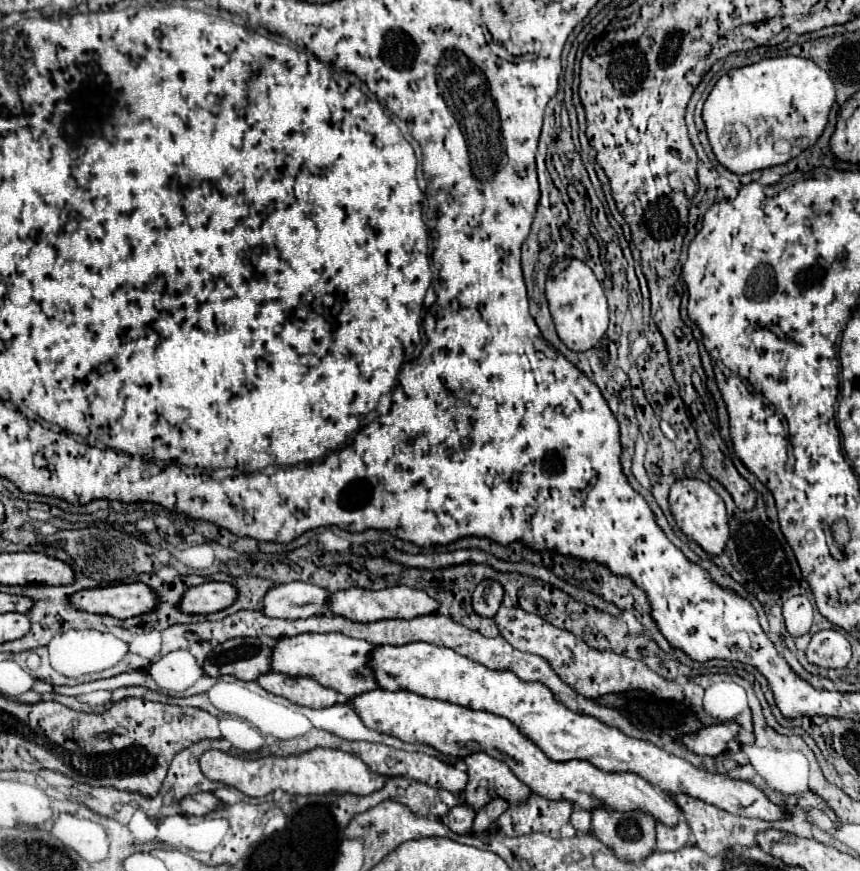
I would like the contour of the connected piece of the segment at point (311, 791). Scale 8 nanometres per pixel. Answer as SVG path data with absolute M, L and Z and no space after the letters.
M311 749L301 755L291 757L261 757L257 761L237 759L223 751L205 751L201 755L201 771L207 779L239 789L249 797L265 797L275 789L281 789L291 795L327 795L327 793L353 793L369 795L385 787L387 777L373 773L367 763L357 755L345 753L339 749Z

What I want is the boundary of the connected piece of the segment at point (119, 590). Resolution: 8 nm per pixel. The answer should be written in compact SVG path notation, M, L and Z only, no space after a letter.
M119 583L77 591L69 597L69 603L79 611L127 619L151 611L157 605L157 595L143 583Z

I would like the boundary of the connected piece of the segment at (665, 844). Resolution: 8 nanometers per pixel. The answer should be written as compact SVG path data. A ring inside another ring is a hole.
M679 821L675 827L665 827L657 823L657 851L679 851L689 845L689 825Z

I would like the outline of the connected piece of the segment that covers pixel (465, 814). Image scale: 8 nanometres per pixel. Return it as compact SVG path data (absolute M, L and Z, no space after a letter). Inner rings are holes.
M457 805L447 815L447 827L457 835L469 835L475 811L469 805Z

